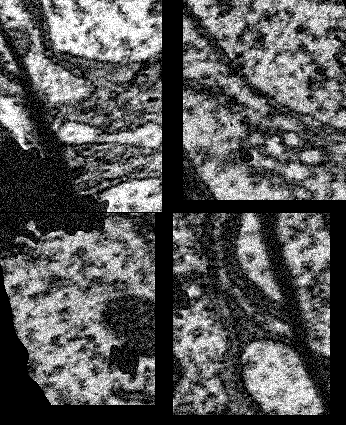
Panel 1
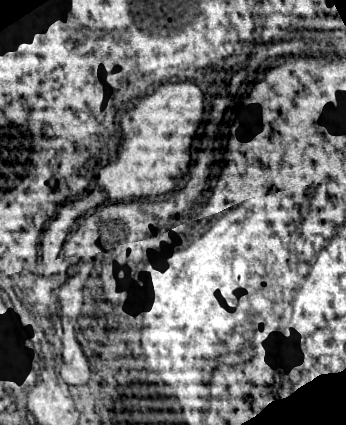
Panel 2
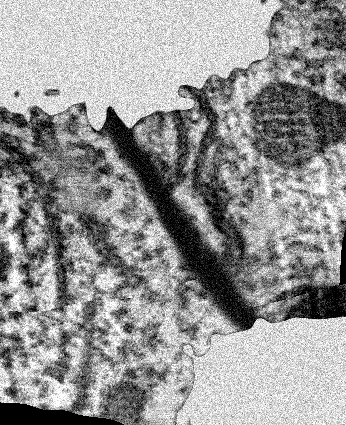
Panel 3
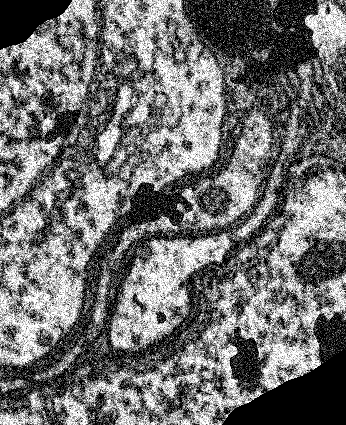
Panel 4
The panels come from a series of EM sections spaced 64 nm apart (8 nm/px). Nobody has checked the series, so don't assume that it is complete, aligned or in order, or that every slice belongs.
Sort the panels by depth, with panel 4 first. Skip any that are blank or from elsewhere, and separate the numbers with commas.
4, 1, 2, 3

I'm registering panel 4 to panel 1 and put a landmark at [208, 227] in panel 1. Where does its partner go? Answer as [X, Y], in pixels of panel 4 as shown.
[1, 392]

